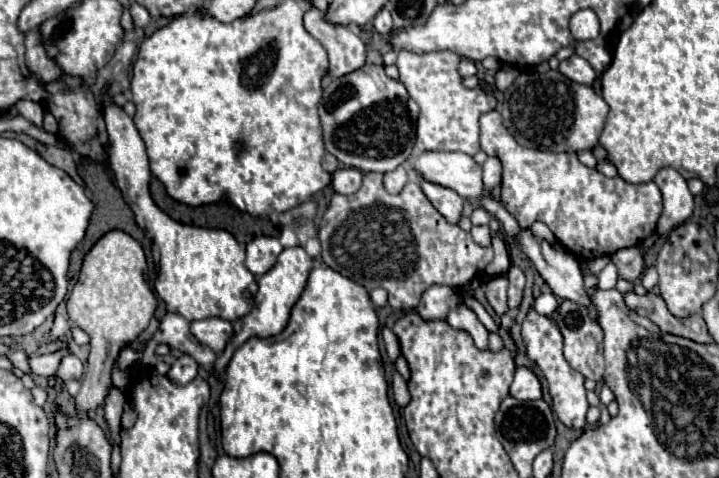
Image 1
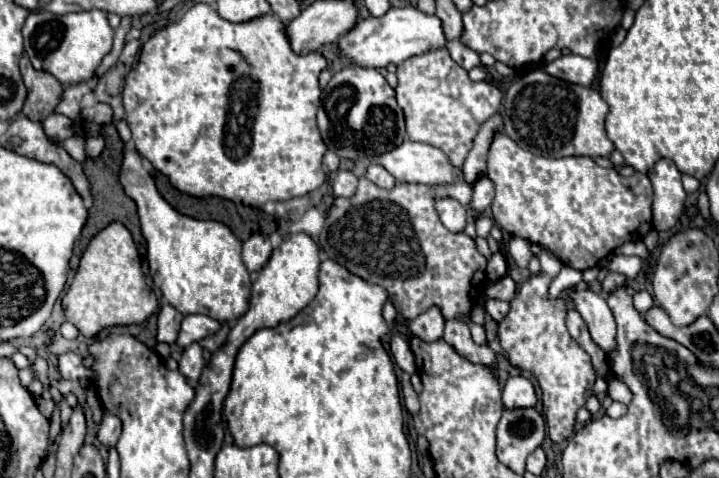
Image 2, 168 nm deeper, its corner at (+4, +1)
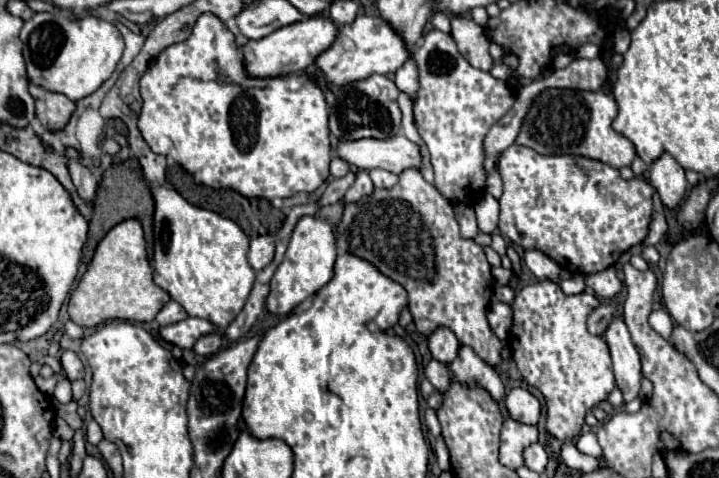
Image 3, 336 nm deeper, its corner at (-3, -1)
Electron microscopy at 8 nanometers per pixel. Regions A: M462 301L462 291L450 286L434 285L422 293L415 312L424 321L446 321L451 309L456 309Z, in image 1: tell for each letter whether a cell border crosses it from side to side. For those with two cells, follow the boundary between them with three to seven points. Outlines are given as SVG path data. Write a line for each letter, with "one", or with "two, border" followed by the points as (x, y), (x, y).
A: one

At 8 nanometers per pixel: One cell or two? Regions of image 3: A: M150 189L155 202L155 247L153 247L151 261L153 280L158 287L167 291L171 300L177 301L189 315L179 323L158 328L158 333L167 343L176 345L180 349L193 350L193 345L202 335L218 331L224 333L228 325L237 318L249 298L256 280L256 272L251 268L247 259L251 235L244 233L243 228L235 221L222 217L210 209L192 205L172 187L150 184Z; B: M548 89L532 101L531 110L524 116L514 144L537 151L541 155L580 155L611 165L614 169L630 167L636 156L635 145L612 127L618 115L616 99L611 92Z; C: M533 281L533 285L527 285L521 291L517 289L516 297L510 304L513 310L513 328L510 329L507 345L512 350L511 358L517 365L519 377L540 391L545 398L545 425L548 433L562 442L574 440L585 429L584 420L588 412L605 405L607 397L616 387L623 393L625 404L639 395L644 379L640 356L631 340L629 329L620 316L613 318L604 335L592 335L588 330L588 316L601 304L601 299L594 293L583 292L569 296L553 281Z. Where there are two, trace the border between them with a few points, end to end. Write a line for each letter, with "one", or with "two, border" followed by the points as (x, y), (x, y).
A: two, border (189, 316), (206, 318), (219, 330)
B: one
C: two, border (604, 335), (611, 361), (616, 386)

